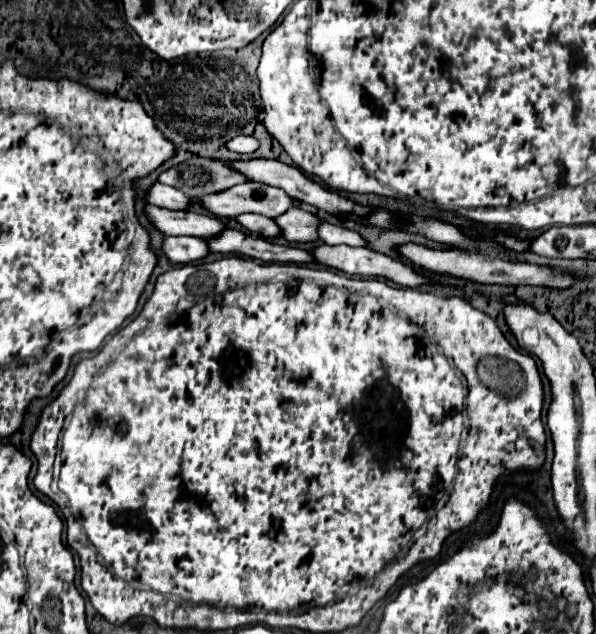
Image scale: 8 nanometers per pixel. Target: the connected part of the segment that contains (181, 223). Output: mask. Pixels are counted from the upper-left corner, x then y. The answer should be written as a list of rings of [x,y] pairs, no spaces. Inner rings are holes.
[[[146,206],[146,216],[150,222],[166,236],[218,236],[222,228],[226,228],[218,218],[182,212],[182,210],[166,210],[158,206]]]

